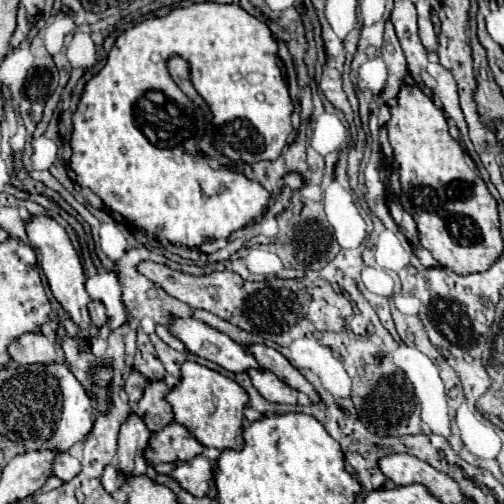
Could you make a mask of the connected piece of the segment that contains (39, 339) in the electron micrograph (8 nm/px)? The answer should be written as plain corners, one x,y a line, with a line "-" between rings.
24,334
20,340
12,342
8,348
16,364
52,364
60,362
54,344
42,334

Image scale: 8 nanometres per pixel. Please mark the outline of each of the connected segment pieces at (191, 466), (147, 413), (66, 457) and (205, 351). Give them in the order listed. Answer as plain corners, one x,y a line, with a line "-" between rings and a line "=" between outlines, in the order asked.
196,456
180,466
176,466
170,474
186,492
190,492
196,498
206,496
206,492
212,488
212,476
214,476
214,460
208,460
204,456
=
150,382
144,390
142,400
136,404
134,414
144,420
144,424
148,426
150,432
158,432
166,424
172,422
172,408
164,400
168,390
170,388
164,382
=
58,452
52,462
52,476
66,482
66,480
72,480
76,472
80,472
80,462
72,458
68,452
=
174,318
170,332
176,338
180,338
192,354
206,358
210,362
216,362
234,374
248,372
252,368
262,370
260,364
256,362
256,358
248,350
244,350
244,346
236,344
222,332
218,332
198,320

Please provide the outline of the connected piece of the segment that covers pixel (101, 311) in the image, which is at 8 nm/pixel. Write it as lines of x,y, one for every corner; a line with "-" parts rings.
90,302
88,304
88,312
90,312
90,318
92,318
92,322
100,328
104,322
106,322
106,308
104,308
104,304
102,302

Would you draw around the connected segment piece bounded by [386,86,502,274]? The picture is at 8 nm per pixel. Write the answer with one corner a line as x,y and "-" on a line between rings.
404,86
390,114
388,142
394,150
402,196
406,196
400,198
400,204
414,218
420,244
430,250
440,266
456,274
486,272
502,254
496,200
482,176
464,162
464,150
448,134
444,112
418,86

